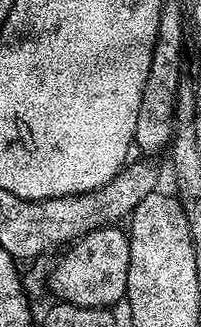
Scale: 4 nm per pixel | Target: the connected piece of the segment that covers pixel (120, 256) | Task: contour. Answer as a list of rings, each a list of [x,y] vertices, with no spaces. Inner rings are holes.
[[[107,225],[85,233],[60,254],[61,262],[48,274],[47,285],[58,302],[66,301],[79,307],[111,307],[125,297],[127,271],[131,263],[129,234],[117,225]]]

